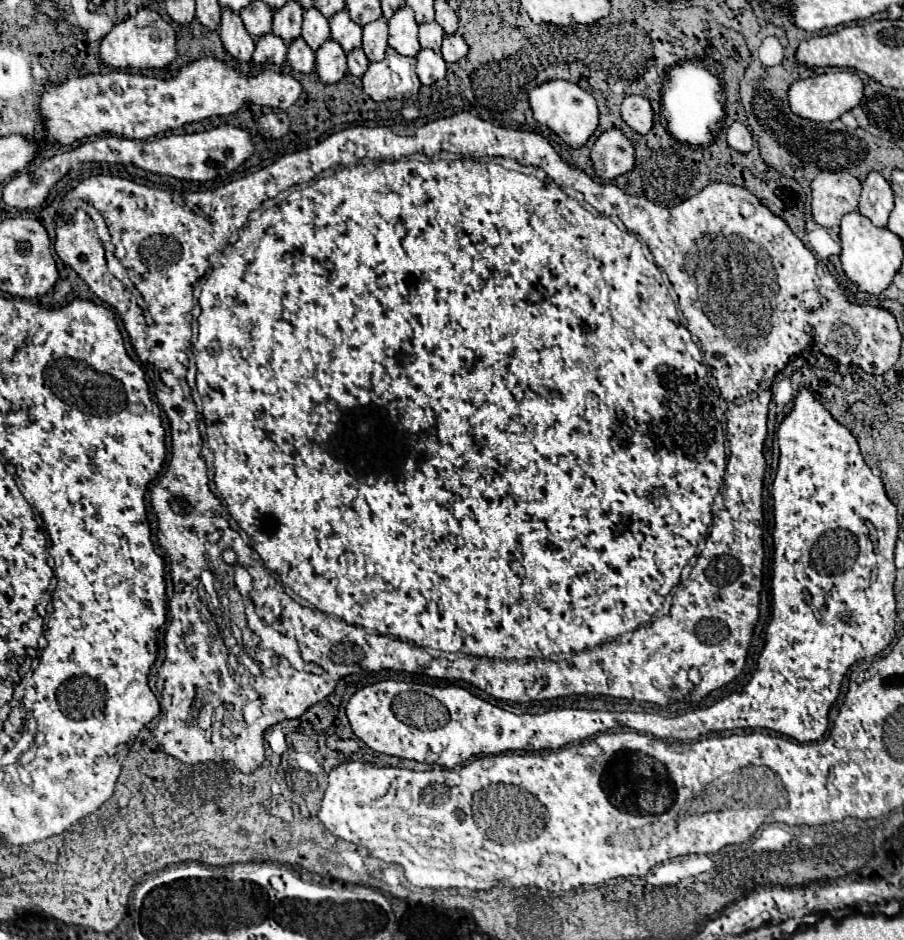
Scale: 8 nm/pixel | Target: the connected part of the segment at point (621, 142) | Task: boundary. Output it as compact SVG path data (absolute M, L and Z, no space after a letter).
M611 128L595 140L591 148L591 160L595 174L601 180L615 180L617 176L627 174L633 168L635 148L621 130Z

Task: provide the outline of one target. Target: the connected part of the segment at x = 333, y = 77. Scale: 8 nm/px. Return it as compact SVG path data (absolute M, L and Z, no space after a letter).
M327 40L315 58L315 72L323 84L337 84L347 74L347 54L337 42Z

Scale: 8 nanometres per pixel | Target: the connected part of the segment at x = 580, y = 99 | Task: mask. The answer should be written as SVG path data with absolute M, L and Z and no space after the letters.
M549 80L529 92L529 106L533 110L533 118L553 130L563 142L567 142L571 148L581 148L595 132L599 124L599 110L595 98L579 88L577 84L571 84L567 80Z

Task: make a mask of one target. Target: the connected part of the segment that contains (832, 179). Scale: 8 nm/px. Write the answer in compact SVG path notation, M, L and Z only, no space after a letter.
M821 172L811 182L811 216L823 228L837 228L841 218L857 210L861 182L847 172Z

